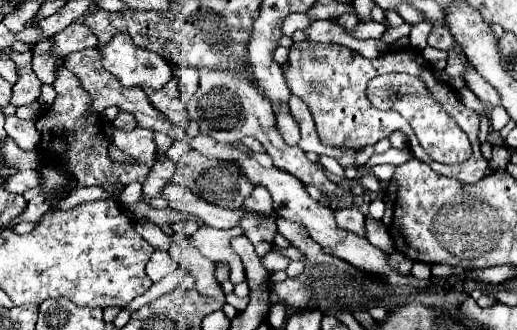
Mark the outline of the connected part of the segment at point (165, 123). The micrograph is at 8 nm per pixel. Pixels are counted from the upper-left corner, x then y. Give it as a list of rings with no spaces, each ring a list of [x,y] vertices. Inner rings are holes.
[[[92,47],[92,49],[84,49],[84,51],[71,53],[65,58],[64,66],[80,77],[82,87],[84,87],[84,89],[90,93],[90,97],[92,97],[92,109],[94,109],[96,113],[102,113],[106,107],[116,105],[116,107],[120,107],[122,111],[132,113],[132,115],[136,117],[136,121],[138,121],[140,127],[148,127],[148,129],[154,129],[154,131],[162,131],[162,133],[166,133],[166,135],[170,135],[170,137],[174,135],[174,125],[172,125],[166,117],[162,117],[162,113],[158,113],[158,111],[148,103],[148,97],[146,97],[146,93],[144,93],[142,89],[138,89],[138,87],[124,88],[120,84],[120,81],[118,81],[118,77],[112,77],[112,73],[108,73],[108,71],[100,65],[100,51],[98,51],[98,49]]]

